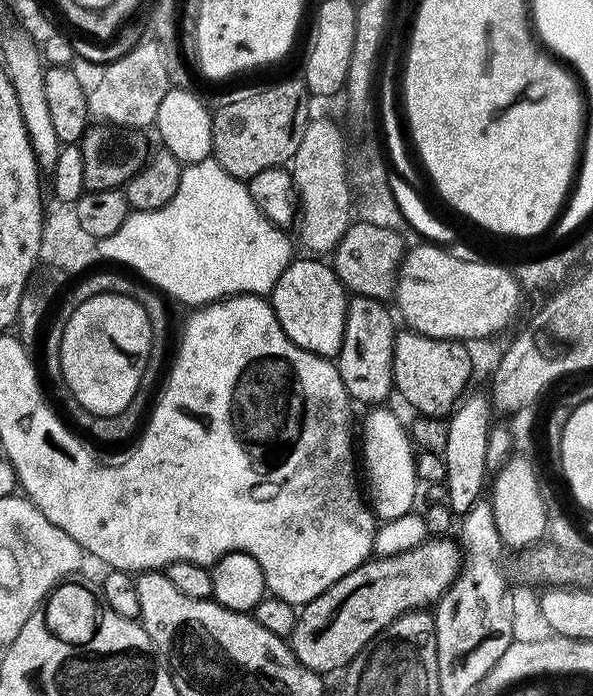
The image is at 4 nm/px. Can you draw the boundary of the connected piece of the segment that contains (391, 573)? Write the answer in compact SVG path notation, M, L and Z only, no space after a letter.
M448 536L428 538L420 545L398 555L369 558L362 566L344 575L330 589L299 609L294 630L288 637L292 652L304 666L321 676L327 675L327 672L343 671L390 622L404 616L406 612L435 605L457 578L462 563L463 555L459 543Z

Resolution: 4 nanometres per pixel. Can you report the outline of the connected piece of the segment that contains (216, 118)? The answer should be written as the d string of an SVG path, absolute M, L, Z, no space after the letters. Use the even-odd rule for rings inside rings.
M303 79L280 80L277 84L256 88L245 96L236 96L229 104L215 109L212 117L212 156L216 163L221 164L234 178L245 182L262 170L287 165L298 150L301 135L306 127L304 96L306 97L306 89Z

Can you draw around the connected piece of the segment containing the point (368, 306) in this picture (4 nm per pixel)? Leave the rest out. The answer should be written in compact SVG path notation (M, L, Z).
M352 296L345 312L345 334L342 338L340 355L334 363L340 372L348 395L357 405L380 406L388 395L393 395L392 355L398 325L392 321L384 300L372 296Z

